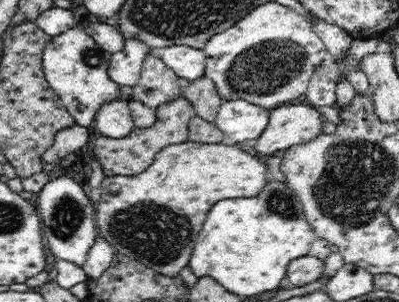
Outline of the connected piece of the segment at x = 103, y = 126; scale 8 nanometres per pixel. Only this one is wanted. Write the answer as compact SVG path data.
M117 100L102 105L96 115L95 125L103 136L113 139L127 137L135 129L128 101Z

